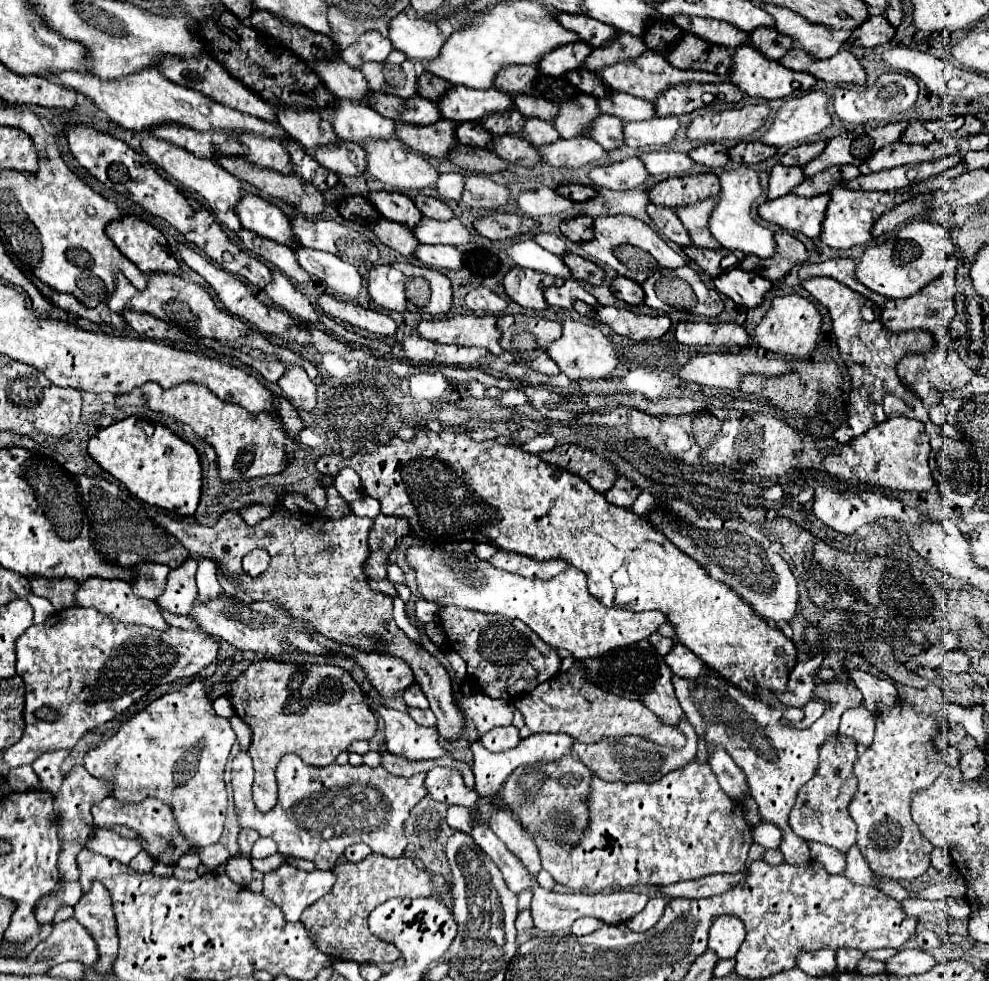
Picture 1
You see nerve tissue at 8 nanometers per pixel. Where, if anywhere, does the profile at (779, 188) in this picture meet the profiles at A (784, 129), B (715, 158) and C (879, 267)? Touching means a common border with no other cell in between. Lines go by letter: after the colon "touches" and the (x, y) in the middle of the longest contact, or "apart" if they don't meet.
A: apart
B: apart
C: apart

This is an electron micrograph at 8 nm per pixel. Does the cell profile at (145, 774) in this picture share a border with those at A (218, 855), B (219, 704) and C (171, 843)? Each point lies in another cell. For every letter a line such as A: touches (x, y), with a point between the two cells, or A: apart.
A: touches (208, 845)
B: touches (216, 713)
C: touches (172, 810)

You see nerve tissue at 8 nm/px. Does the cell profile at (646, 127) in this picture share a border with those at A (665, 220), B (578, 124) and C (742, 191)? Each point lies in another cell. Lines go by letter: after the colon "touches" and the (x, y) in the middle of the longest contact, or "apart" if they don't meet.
A: apart
B: apart
C: apart

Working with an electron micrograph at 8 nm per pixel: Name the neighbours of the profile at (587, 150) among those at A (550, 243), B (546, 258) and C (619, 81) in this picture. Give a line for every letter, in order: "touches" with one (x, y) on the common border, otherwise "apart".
A: apart
B: apart
C: apart

